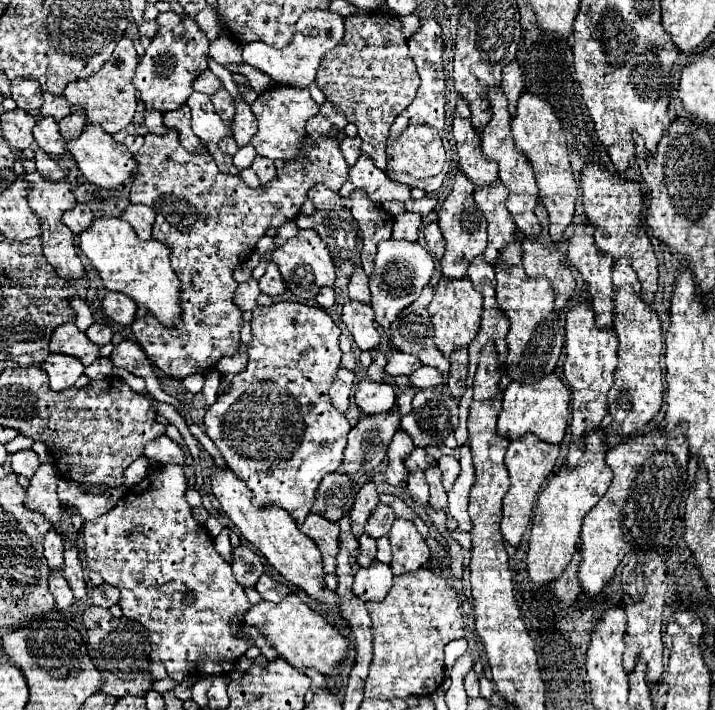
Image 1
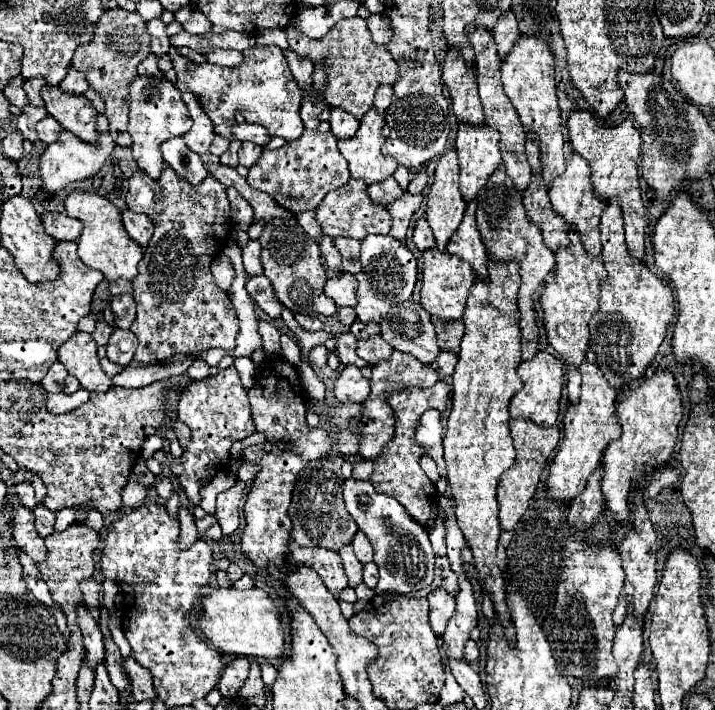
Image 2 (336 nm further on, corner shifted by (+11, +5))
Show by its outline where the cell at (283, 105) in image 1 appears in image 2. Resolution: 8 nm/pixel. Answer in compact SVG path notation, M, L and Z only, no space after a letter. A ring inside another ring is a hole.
M270 44L250 48L246 52L246 58L234 68L222 68L210 62L186 68L188 58L180 56L176 48L170 48L168 56L174 64L174 70L178 72L176 88L180 92L196 94L200 106L214 124L214 132L224 136L226 140L234 140L232 126L236 124L236 112L240 112L246 122L264 126L270 136L280 136L288 142L302 136L304 124L300 120L300 104L304 90L294 80L288 62L284 60L284 54L278 46Z

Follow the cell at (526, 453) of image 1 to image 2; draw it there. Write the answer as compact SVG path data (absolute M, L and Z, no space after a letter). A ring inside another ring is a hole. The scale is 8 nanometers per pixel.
M512 418L510 420L510 436L514 440L514 448L516 448L516 462L512 468L508 468L498 482L498 506L500 506L500 526L502 530L514 530L518 520L522 518L522 514L526 512L530 498L534 496L538 482L540 482L540 474L550 458L550 454L554 452L554 448L558 446L560 440L560 430L558 426L552 428L544 428L538 424L532 424L530 420L524 418Z

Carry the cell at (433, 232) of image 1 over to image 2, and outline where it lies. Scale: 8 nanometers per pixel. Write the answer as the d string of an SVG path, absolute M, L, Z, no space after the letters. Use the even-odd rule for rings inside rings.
M420 218L416 222L416 228L414 228L414 236L412 236L416 248L422 252L422 250L428 250L432 246L436 246L436 240L434 240L434 234L426 222L426 218Z

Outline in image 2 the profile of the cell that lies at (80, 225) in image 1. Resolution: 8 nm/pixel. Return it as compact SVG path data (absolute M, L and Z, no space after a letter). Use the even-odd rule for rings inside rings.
M48 212L42 216L42 224L48 236L58 242L74 242L82 232L82 222L66 216L64 212Z

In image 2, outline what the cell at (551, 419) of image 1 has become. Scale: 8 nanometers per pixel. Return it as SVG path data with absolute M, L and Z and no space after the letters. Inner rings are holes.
M542 350L532 360L522 362L518 368L518 374L524 380L524 388L518 394L514 394L514 398L510 400L510 416L528 418L538 426L554 426L558 420L558 402L560 402L560 392L564 382L562 362L550 352Z

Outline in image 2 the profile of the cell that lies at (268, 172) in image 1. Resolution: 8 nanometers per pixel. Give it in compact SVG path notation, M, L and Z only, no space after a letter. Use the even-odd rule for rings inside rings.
M242 142L242 148L240 148L240 164L250 168L262 154L262 146L254 144L254 142Z

